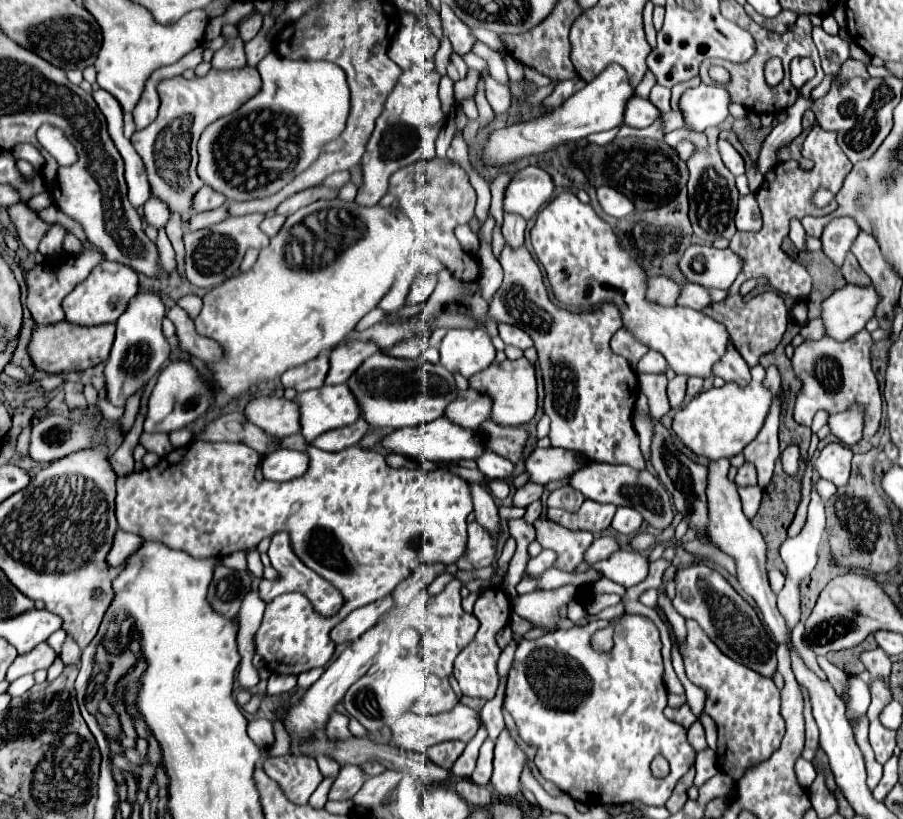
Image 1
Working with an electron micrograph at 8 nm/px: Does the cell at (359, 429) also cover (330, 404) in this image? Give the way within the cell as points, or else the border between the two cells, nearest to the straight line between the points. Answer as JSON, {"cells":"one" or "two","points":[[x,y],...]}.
{"cells":"two","points":[[312,446],[312,443],[317,438],[320,438],[320,435],[332,431],[332,429],[336,430],[353,425],[362,418]]}

